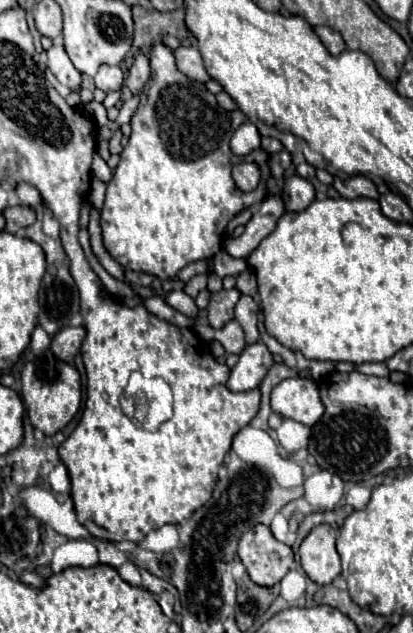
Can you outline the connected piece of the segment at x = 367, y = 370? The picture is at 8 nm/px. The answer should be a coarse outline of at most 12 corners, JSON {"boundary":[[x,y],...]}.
{"boundary":[[384,362],[363,363],[356,371],[365,375],[388,377],[390,370]]}

